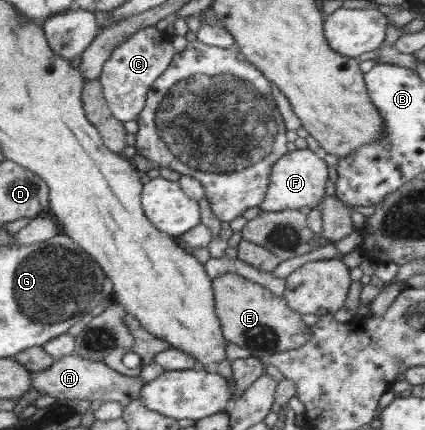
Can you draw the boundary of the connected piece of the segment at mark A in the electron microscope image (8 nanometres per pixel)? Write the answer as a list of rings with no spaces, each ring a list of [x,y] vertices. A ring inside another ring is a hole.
[[[75,353],[56,358],[55,363],[49,369],[31,372],[31,389],[36,389],[41,395],[51,395],[57,400],[85,399],[85,401],[117,401],[124,408],[131,401],[139,399],[139,393],[143,389],[141,376],[131,377],[123,375],[105,365],[103,361],[85,359]]]

